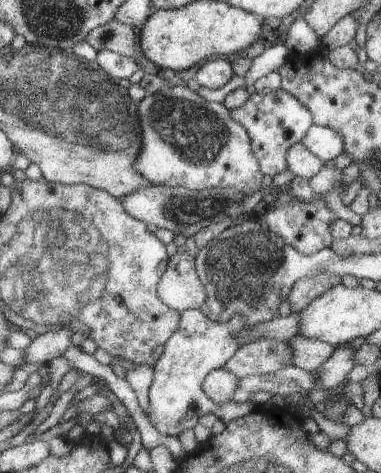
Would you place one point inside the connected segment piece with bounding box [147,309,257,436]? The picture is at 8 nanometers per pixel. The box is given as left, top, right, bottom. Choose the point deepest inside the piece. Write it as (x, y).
(177, 401)

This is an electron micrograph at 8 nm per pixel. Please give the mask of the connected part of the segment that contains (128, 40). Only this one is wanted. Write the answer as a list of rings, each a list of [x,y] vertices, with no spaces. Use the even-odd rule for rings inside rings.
[[[116,20],[94,30],[88,42],[98,51],[112,50],[127,57],[139,53],[136,28]]]

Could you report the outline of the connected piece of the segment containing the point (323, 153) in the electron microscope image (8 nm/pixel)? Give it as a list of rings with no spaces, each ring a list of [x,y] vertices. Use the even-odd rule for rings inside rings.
[[[322,125],[310,126],[301,143],[325,163],[344,151],[342,134]]]

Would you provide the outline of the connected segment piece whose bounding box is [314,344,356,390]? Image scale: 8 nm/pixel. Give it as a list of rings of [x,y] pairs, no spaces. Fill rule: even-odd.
[[[348,344],[335,347],[333,356],[315,370],[316,376],[320,378],[320,386],[314,386],[314,390],[330,390],[347,381],[346,376],[355,365],[354,352],[356,350]]]

